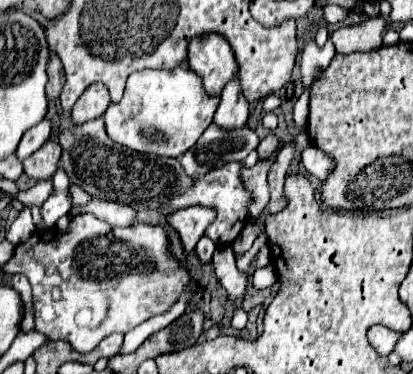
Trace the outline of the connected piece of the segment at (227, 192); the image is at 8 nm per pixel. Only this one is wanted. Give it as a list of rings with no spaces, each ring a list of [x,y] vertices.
[[[226,163],[224,167],[212,169],[206,175],[198,177],[194,181],[194,185],[180,197],[174,197],[170,203],[164,203],[158,211],[160,213],[174,213],[178,209],[186,209],[192,205],[206,205],[206,207],[214,207],[218,211],[214,223],[206,229],[206,235],[216,243],[216,245],[230,245],[240,231],[246,227],[248,223],[248,207],[252,205],[252,193],[248,191],[248,187],[242,181],[240,171],[244,169],[244,163]]]

